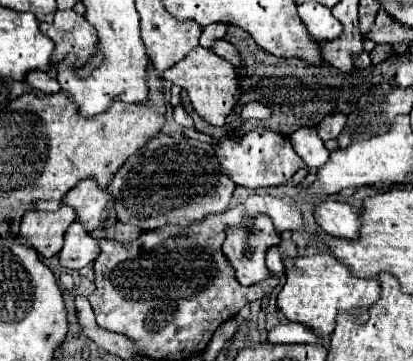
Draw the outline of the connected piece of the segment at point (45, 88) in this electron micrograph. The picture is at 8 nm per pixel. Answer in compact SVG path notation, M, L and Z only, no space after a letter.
M40 70L30 72L30 74L26 76L26 82L28 82L32 88L36 88L36 90L40 90L40 92L44 92L44 94L56 94L56 92L60 90L58 80L56 80L52 74L40 72Z

